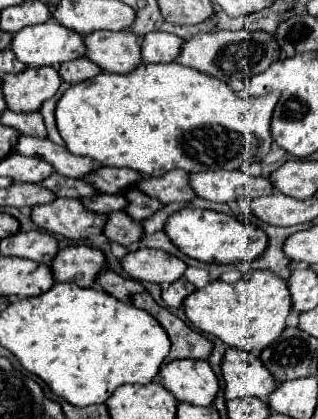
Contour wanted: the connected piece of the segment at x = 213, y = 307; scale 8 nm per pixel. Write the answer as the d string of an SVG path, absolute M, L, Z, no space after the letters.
M248 271L236 283L224 283L220 279L196 289L182 303L188 321L202 333L214 335L230 347L244 351L262 351L280 337L286 327L292 303L286 281L270 271Z

